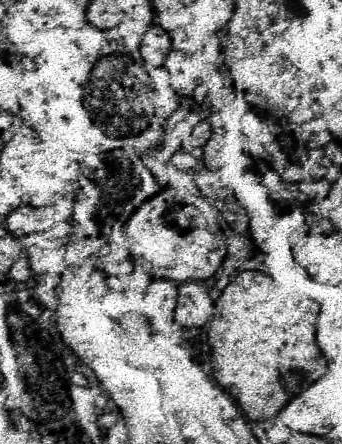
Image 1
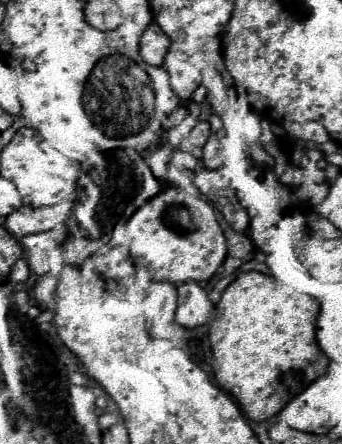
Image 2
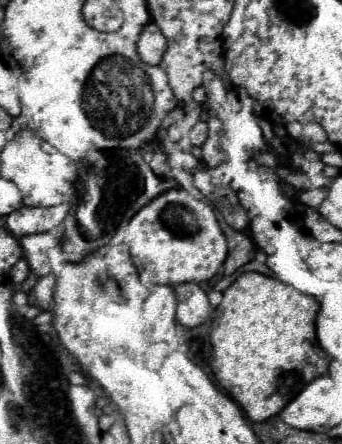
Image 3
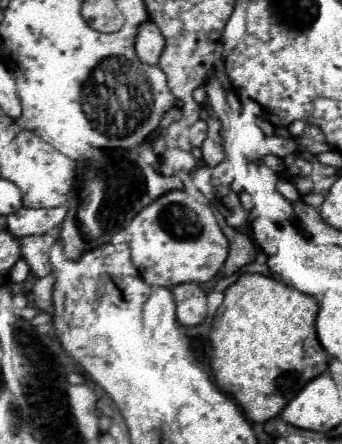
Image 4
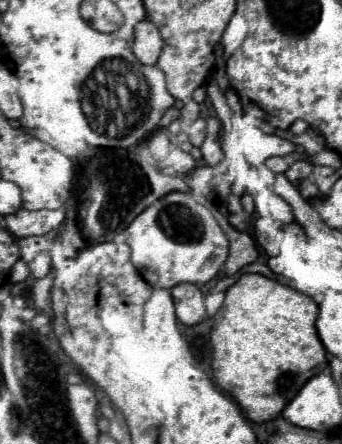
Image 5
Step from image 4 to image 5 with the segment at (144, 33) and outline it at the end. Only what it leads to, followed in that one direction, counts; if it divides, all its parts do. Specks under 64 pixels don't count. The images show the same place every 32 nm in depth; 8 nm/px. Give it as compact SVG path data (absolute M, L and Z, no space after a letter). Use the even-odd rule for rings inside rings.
M142 20L134 26L134 38L132 38L132 50L134 56L142 64L156 64L160 50L162 50L162 36L150 20Z

